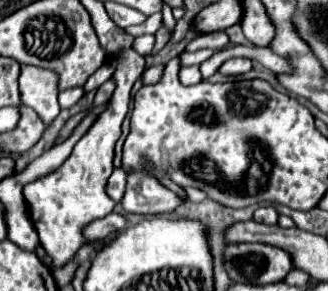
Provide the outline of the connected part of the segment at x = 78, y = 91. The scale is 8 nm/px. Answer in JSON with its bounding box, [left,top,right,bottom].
[59,86,83,108]

